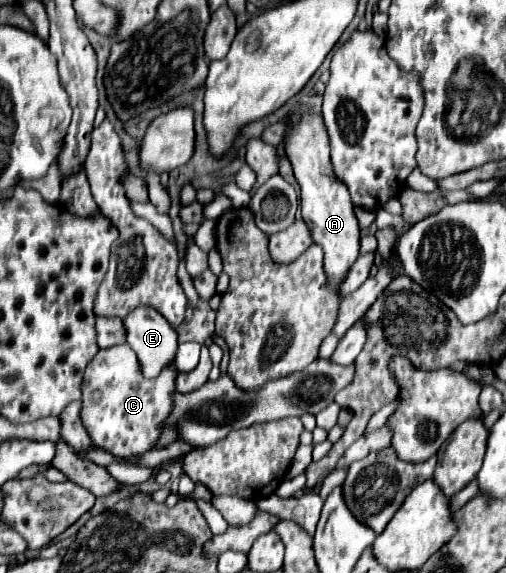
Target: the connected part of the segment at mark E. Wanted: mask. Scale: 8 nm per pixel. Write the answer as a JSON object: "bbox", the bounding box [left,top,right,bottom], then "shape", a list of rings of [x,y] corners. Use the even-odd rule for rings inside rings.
{"bbox":[123,305,177,379],"shape":[[[149,305],[135,307],[133,313],[129,313],[123,319],[123,325],[125,325],[125,335],[127,335],[127,345],[137,353],[143,375],[147,379],[157,377],[161,373],[161,369],[175,359],[175,353],[177,353],[177,333],[175,333],[175,329],[165,321],[165,317],[161,317],[161,313],[157,313]]]}

